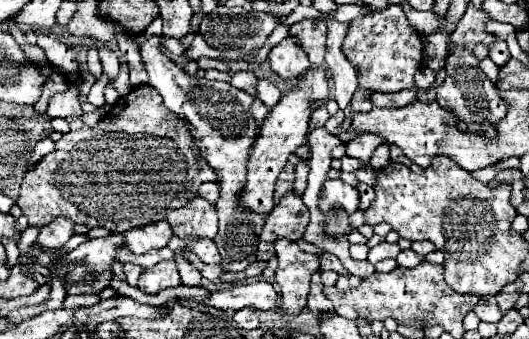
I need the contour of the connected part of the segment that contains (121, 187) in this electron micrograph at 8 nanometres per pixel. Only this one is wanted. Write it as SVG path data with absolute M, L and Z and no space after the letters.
M73 73L67 75L67 81L71 81L71 89L55 93L55 97L49 101L47 115L63 117L71 125L71 131L55 143L57 149L53 153L43 157L35 169L27 171L21 183L17 205L29 219L29 225L41 229L57 217L67 217L75 225L87 225L89 229L107 227L113 233L125 233L129 229L167 219L169 211L187 205L187 201L197 195L197 187L201 183L215 181L215 171L207 165L207 161L201 159L189 127L163 105L161 95L153 87L135 87L127 97L121 97L113 105L113 113L105 115L95 127L87 127L81 121L83 111L77 99L79 77Z

